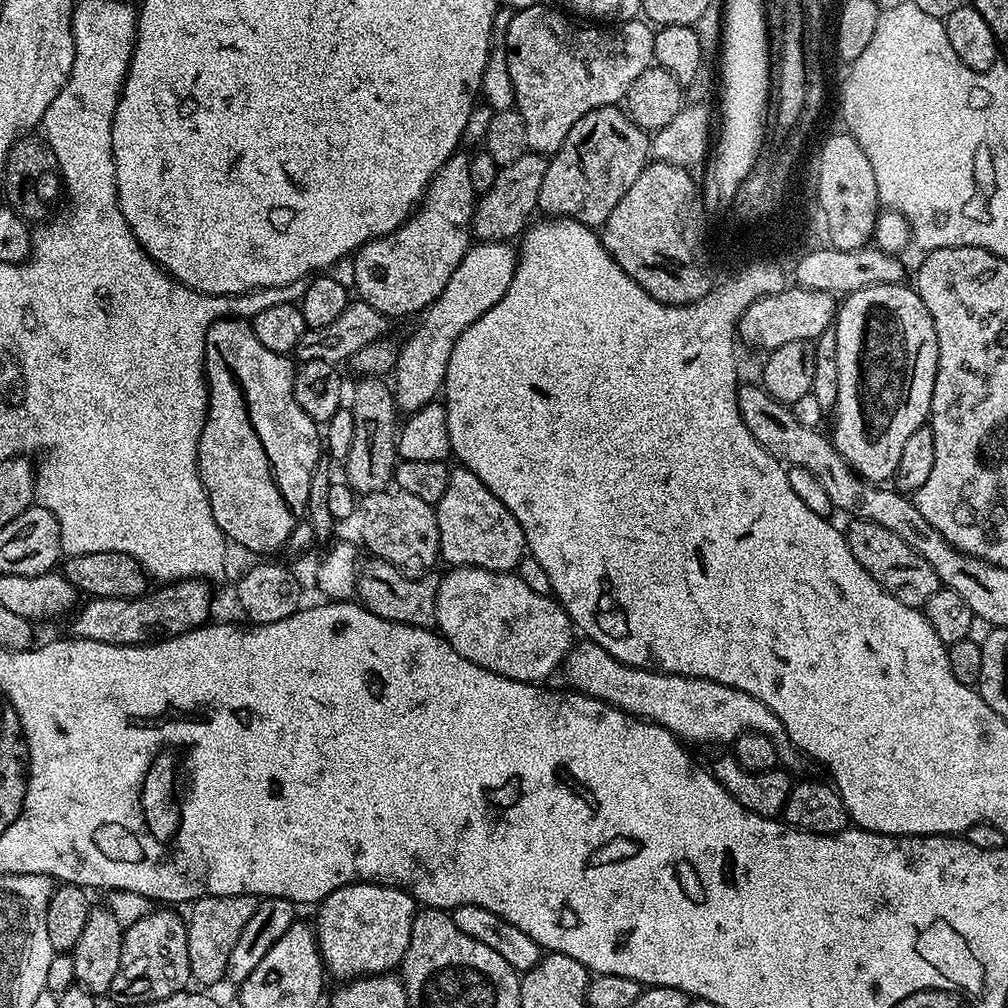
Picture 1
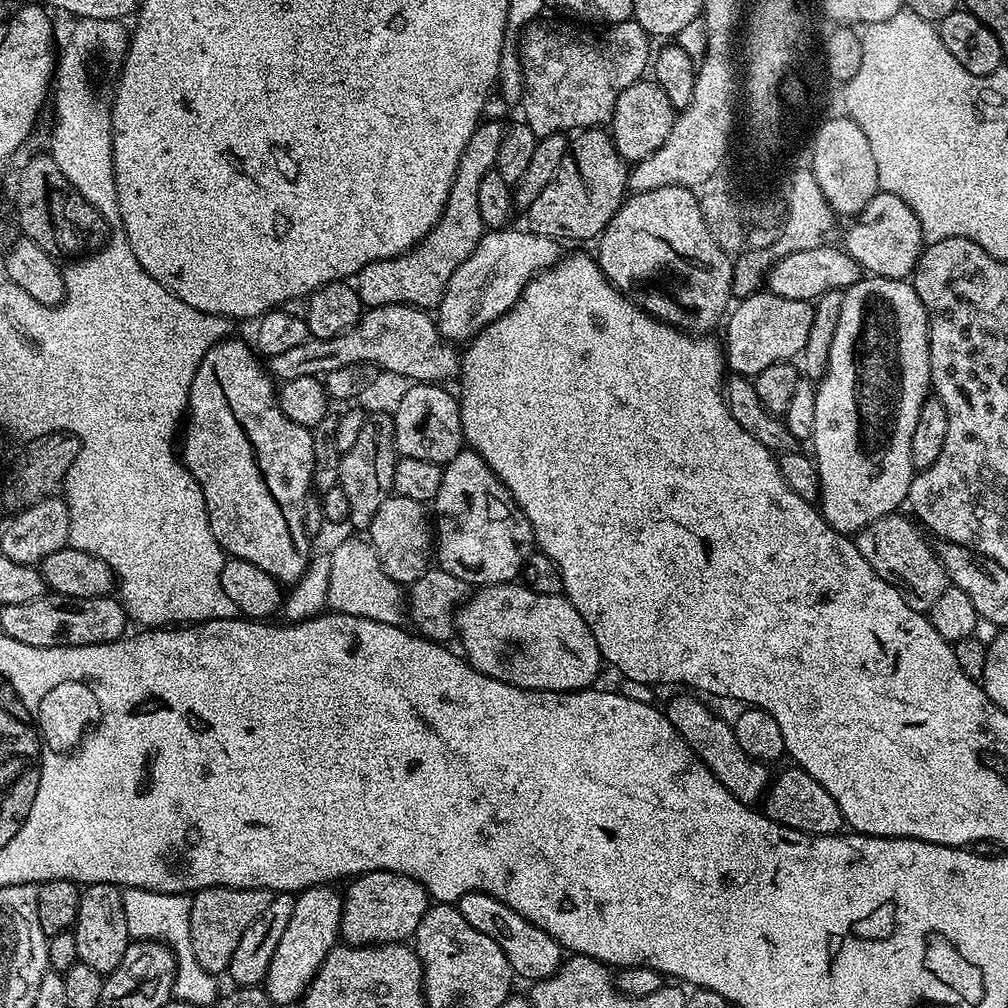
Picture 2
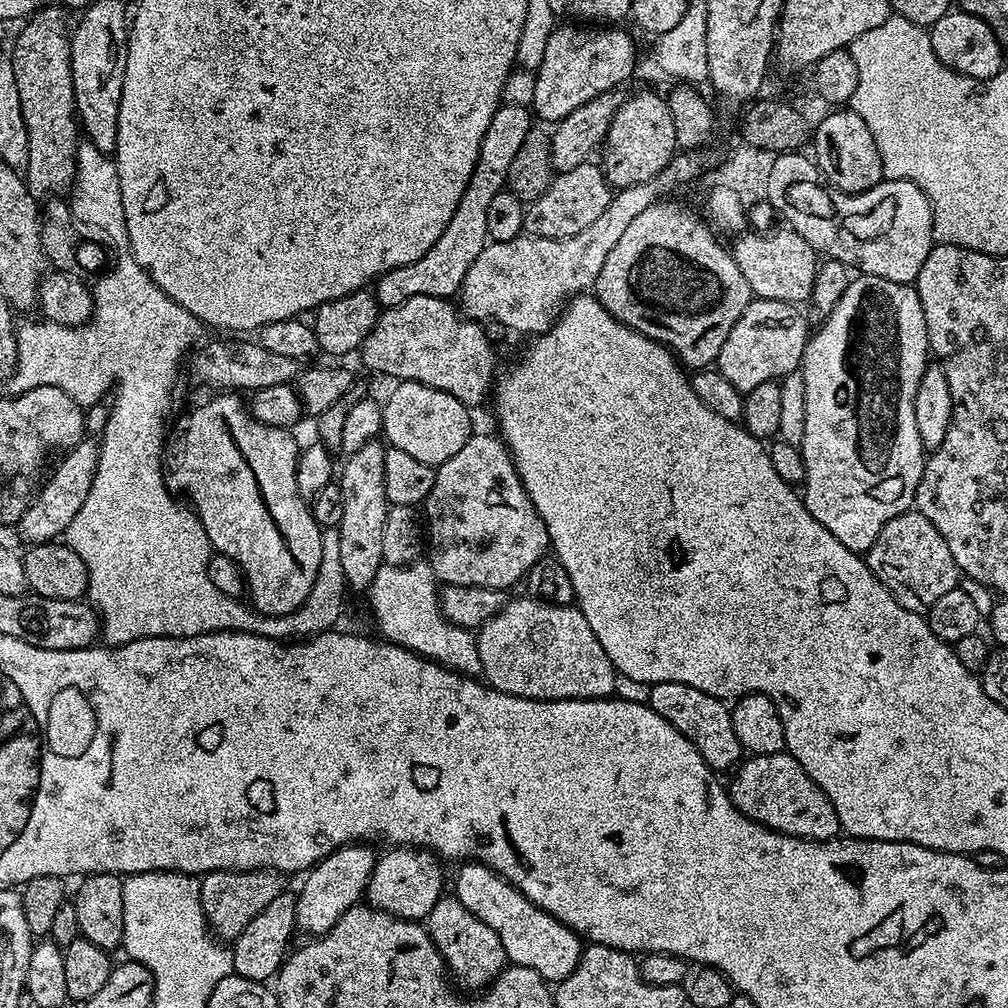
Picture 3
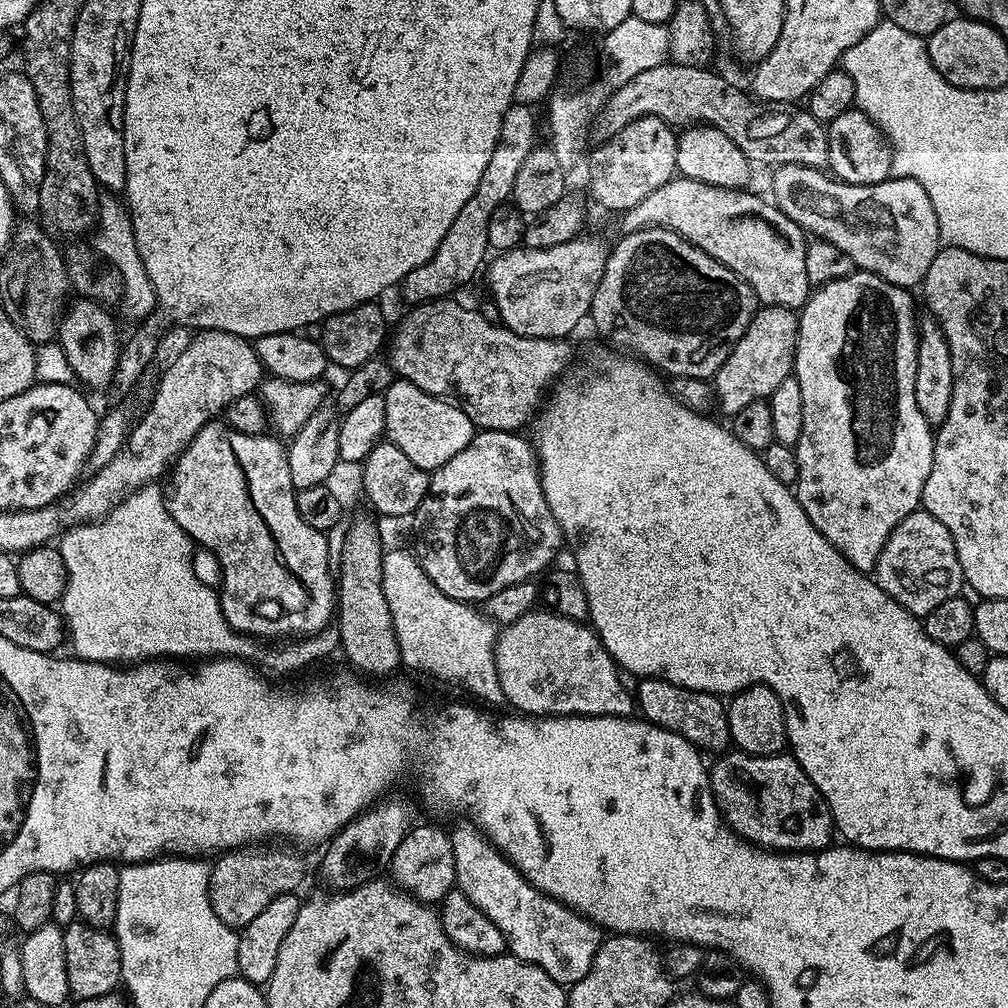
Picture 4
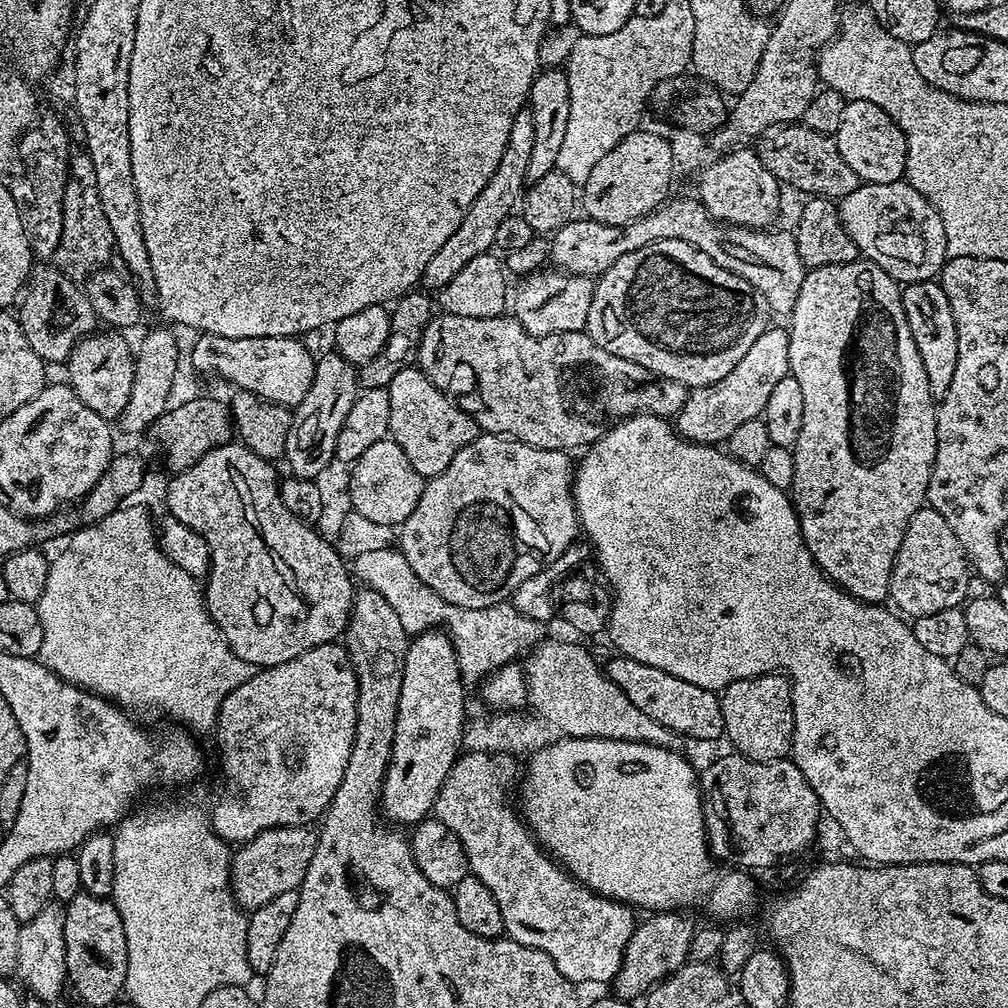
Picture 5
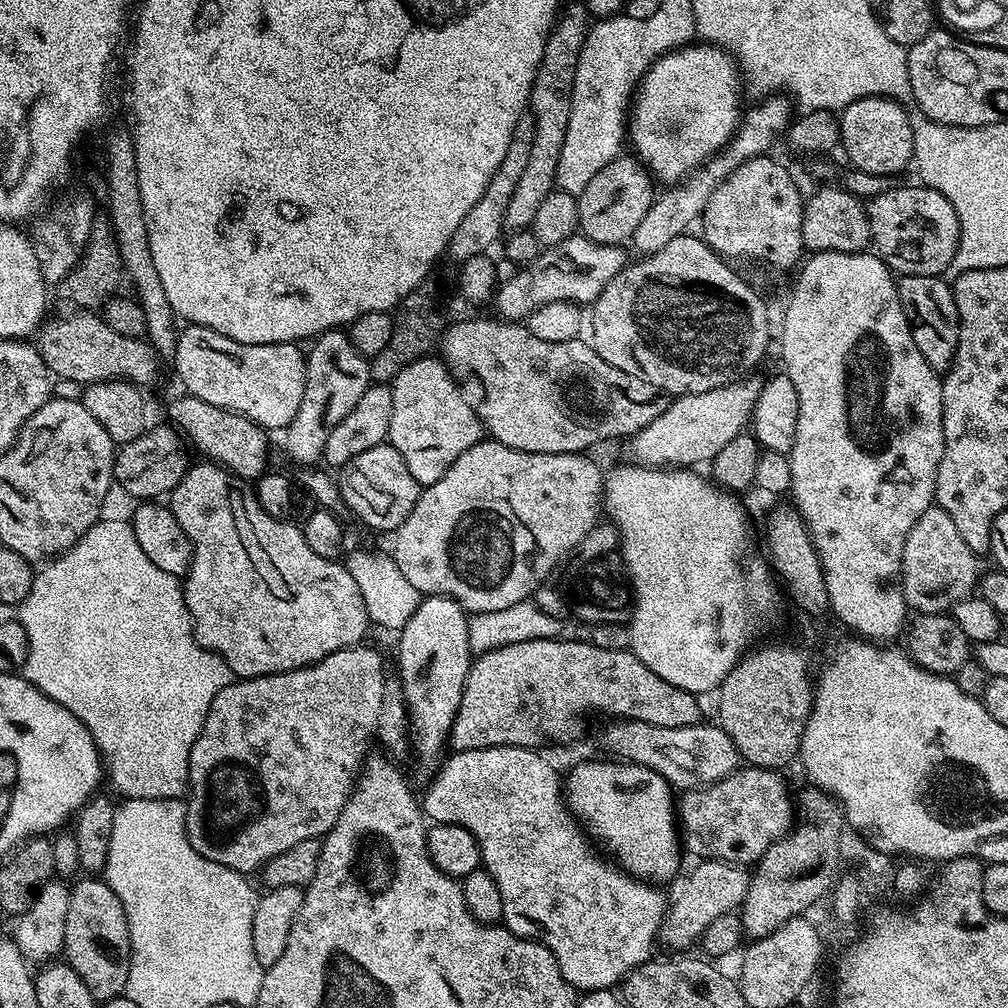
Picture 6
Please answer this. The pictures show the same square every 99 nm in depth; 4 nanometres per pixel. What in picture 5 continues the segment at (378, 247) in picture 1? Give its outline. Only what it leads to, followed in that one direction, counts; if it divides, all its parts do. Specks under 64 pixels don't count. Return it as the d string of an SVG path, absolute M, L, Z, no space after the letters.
M519 112L514 118L514 126L510 126L510 139L506 141L506 150L502 150L502 162L498 162L498 170L494 170L494 178L482 186L482 194L474 198L470 210L466 210L466 218L458 225L458 230L446 238L438 254L426 262L426 270L420 275L420 284L428 290L441 290L458 275L458 270L478 255L486 255L493 251L498 226L521 203L522 193L526 188L526 166L530 162L530 150L534 147L534 122L531 112Z

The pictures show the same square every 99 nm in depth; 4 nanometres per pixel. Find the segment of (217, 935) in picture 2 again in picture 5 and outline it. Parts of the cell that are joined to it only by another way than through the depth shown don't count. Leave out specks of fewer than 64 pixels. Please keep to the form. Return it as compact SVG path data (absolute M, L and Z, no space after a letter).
M297 826L295 828L267 828L262 830L252 840L239 845L231 853L232 866L228 870L228 882L232 886L232 897L245 910L261 908L270 902L270 898L278 898L283 892L295 892L306 878L306 870L314 858L314 850L318 836L311 827Z

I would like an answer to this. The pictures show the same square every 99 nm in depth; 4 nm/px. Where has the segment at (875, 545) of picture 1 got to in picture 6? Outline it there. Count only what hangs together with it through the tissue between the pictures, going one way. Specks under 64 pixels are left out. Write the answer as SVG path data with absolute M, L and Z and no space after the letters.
M938 506L927 508L910 526L906 546L902 550L900 585L904 588L904 602L909 609L921 612L947 613L953 604L967 600L978 584L977 553L966 546L962 534L954 527L950 514Z

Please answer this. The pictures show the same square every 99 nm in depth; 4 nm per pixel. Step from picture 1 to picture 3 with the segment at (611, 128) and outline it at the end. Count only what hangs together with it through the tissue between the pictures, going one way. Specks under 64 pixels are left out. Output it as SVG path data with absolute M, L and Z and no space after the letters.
M589 162L569 172L561 172L540 197L527 205L524 232L530 236L553 236L555 240L578 234L598 219L613 195L614 189L604 177L604 169L599 163Z

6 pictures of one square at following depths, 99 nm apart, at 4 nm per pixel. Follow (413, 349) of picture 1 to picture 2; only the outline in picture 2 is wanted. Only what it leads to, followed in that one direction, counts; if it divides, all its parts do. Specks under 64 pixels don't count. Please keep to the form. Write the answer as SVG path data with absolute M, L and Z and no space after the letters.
M512 226L485 231L474 246L474 254L454 270L448 288L434 312L436 329L445 341L467 342L477 336L490 322L506 314L518 302L524 288L535 276L553 268L561 259L561 241L551 240L536 232L515 232Z

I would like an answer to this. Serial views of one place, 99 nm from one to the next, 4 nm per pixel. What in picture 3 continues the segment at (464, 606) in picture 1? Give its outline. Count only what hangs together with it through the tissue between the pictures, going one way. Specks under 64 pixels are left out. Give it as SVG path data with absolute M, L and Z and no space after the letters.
M527 594L521 596L521 600L509 599L504 603L502 610L475 633L483 679L500 692L531 700L603 700L611 697L615 693L612 691L616 688L618 673L579 608L572 604L545 604Z

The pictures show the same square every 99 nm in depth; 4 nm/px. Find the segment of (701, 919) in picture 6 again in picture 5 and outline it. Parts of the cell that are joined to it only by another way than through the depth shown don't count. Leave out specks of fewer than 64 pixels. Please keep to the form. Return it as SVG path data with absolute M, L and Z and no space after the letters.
M683 911L675 912L657 912L649 915L648 920L641 919L636 925L636 929L630 934L630 940L626 942L626 950L624 957L620 963L620 969L616 974L614 981L615 999L626 1000L629 1002L639 1001L641 997L652 991L656 985L665 980L667 976L672 976L682 965L689 963L690 953L692 950L692 940L696 936L697 925L692 924L691 915L685 914Z

